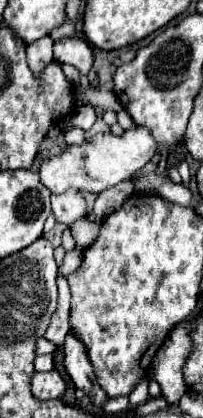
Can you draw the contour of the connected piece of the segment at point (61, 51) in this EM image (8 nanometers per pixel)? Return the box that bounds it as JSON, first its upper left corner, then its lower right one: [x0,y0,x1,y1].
[55,38,93,78]

